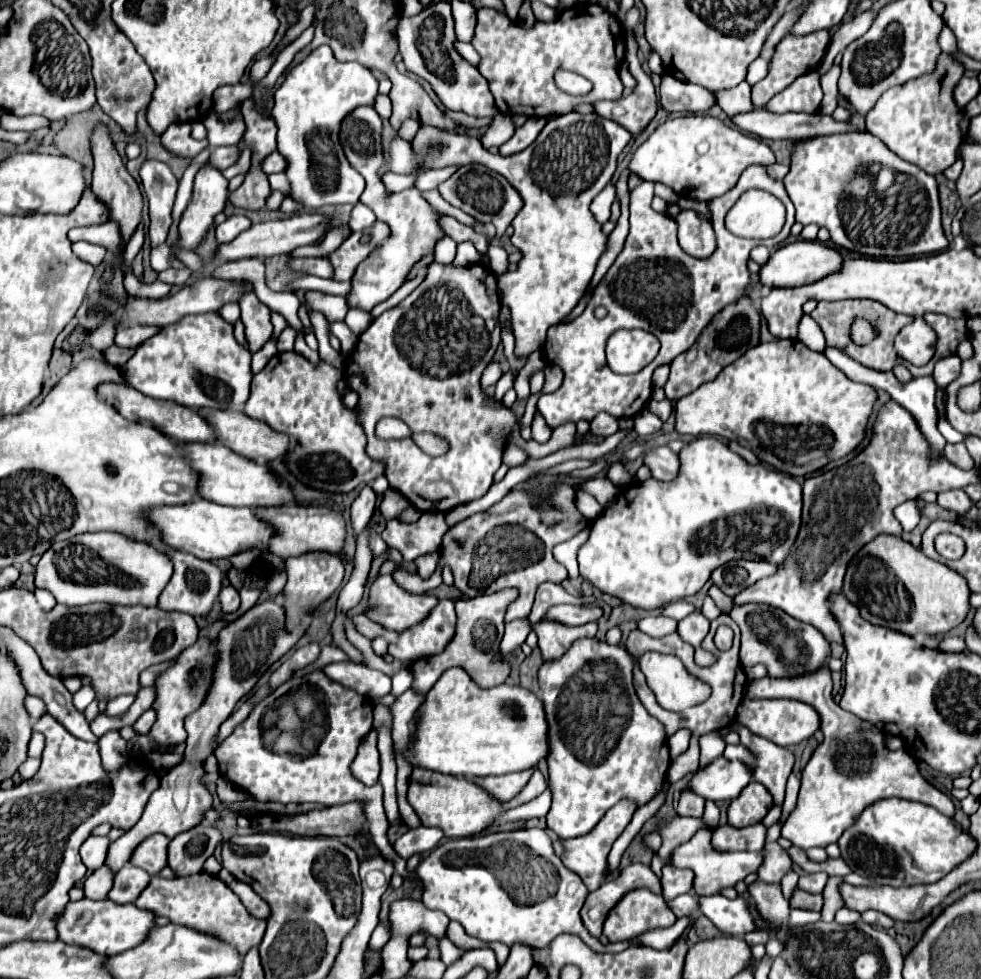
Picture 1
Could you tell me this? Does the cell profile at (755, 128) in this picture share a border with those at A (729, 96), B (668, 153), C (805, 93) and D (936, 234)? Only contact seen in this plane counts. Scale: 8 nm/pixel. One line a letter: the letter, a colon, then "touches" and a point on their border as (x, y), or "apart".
A: touches (744, 113)
B: touches (747, 133)
C: touches (790, 111)
D: touches (826, 134)

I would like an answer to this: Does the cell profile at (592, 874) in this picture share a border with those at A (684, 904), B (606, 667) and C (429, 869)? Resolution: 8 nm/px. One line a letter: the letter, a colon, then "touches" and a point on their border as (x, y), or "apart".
A: apart
B: touches (601, 818)
C: touches (575, 873)

